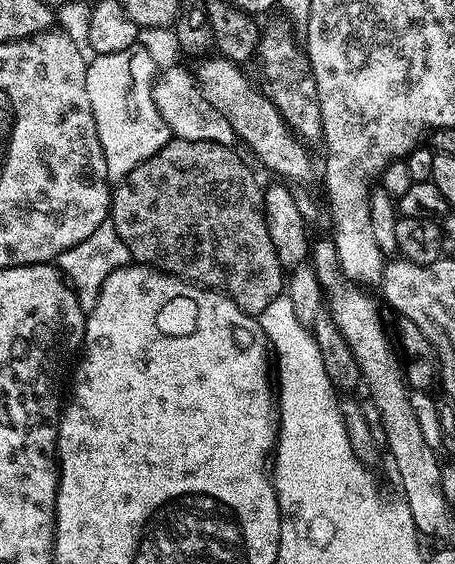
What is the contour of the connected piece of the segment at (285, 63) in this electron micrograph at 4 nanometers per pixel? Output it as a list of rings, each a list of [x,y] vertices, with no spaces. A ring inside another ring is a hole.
[[[267,27],[257,46],[256,54],[258,58],[261,57],[261,73],[265,77],[264,92],[272,100],[282,119],[304,140],[310,141],[309,139],[313,138],[316,140],[321,133],[321,114],[308,55],[298,45],[298,42],[296,45],[283,27],[269,29]]]

